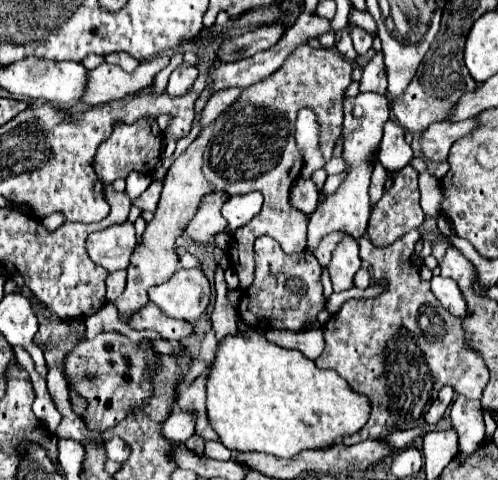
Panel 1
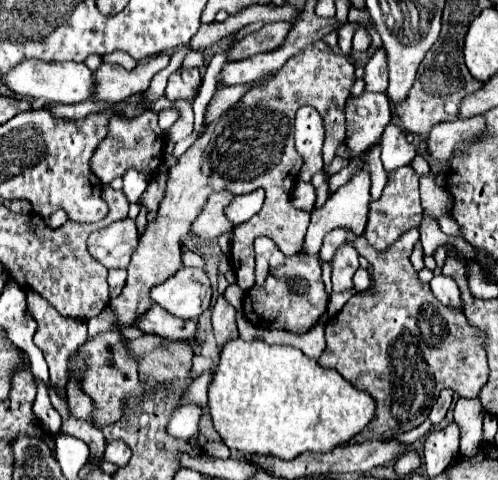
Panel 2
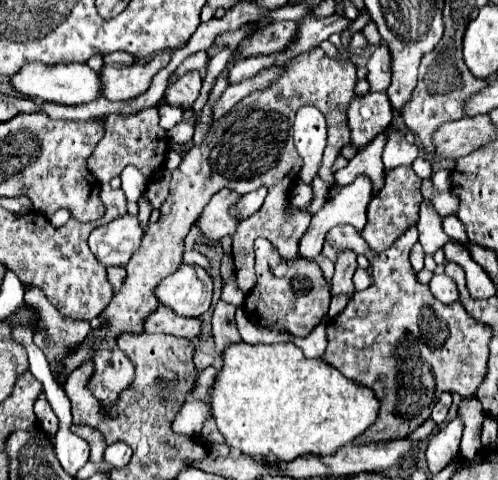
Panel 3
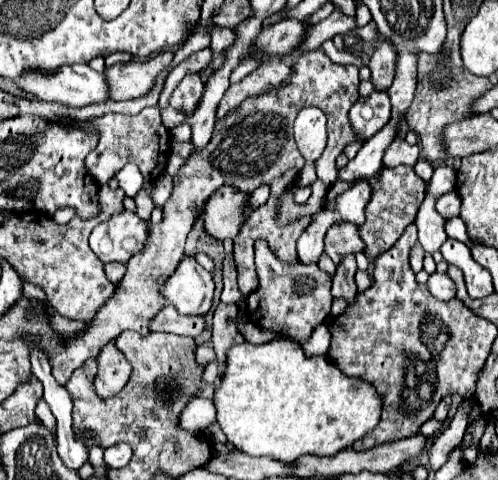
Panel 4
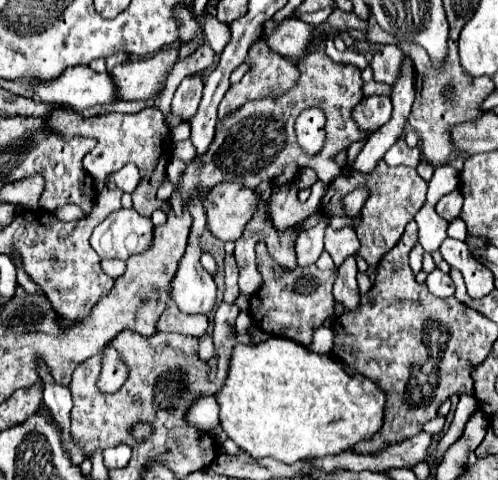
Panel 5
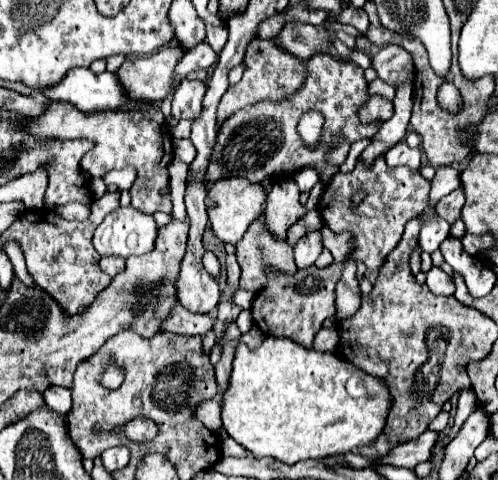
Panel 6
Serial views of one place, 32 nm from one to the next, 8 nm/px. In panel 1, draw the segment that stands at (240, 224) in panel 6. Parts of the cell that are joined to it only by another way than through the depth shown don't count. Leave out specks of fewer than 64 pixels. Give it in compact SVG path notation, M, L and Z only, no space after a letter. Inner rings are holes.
M212 192L212 194L208 194L204 198L204 204L198 208L194 220L188 222L186 236L190 236L192 240L198 240L198 242L208 242L216 234L226 232L228 222L220 214L220 210L228 202L228 198L230 196L226 192Z

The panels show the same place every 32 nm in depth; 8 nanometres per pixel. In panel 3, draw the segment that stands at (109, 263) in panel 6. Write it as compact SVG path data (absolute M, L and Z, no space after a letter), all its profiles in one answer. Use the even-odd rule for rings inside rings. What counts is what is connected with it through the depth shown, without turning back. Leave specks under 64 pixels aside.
M108 266L106 272L108 272L108 280L114 284L114 292L118 292L118 288L120 288L124 276L126 276L124 266Z

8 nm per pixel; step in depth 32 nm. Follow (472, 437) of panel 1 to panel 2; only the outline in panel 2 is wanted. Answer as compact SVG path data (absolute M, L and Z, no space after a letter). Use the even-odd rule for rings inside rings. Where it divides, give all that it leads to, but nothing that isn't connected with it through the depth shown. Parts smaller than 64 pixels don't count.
M460 398L454 408L454 422L460 426L460 454L466 458L476 456L482 446L482 404L478 398Z

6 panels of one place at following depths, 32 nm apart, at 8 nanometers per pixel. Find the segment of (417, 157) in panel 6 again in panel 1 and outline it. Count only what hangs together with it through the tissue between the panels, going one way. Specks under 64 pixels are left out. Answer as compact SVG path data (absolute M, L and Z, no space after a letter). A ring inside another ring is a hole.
M388 120L388 124L384 126L384 136L380 142L378 158L388 172L396 172L404 168L414 158L412 146L406 144L404 140L404 128L392 120Z

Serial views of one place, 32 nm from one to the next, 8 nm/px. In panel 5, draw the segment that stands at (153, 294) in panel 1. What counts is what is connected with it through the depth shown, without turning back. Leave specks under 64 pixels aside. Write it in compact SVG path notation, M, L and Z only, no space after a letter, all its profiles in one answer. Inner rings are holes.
M196 194L192 196L188 202L188 212L192 216L192 228L190 228L190 240L188 240L188 248L186 248L186 254L184 258L180 260L180 268L176 272L176 282L172 280L172 300L176 306L180 306L180 310L188 312L188 314L208 314L214 304L216 304L216 282L214 278L202 268L200 264L200 256L202 256L202 248L200 248L200 234L204 232L206 228L206 212L204 212L204 204L202 204L202 196Z

